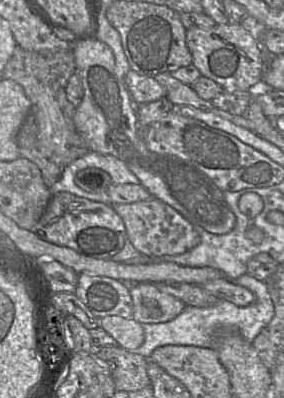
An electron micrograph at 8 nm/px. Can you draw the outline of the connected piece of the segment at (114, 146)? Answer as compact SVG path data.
M94 38L71 46L83 97L74 114L75 127L89 151L112 155L123 161L152 197L173 207L193 226L212 234L227 234L236 224L236 217L220 190L201 170L188 161L171 155L151 152L138 136L137 108L125 82L117 78L112 50Z

